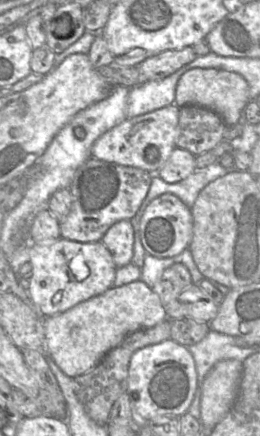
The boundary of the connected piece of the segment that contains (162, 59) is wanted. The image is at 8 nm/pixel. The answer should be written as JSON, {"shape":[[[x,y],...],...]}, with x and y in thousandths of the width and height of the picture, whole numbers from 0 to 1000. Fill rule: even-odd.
{"shape":[[[742,106],[700,112],[635,115],[604,126],[569,131],[527,154],[550,174],[550,188],[646,177],[758,131]]]}

